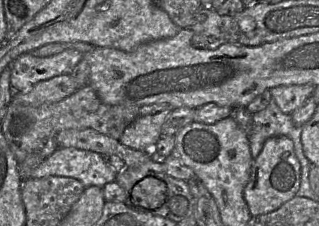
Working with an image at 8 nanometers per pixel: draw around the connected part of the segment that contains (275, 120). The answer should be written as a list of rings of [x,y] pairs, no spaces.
[[[271,99],[265,109],[253,114],[253,126],[251,132],[248,135],[250,152],[253,159],[255,159],[260,154],[263,145],[268,138],[285,136],[292,140],[295,155],[300,163],[301,159],[296,152],[296,144],[301,144],[301,132],[302,126],[295,124],[291,115],[283,113],[276,102]]]

